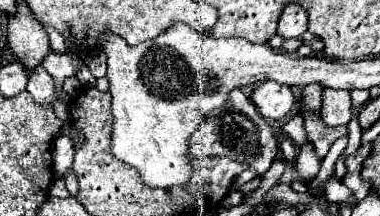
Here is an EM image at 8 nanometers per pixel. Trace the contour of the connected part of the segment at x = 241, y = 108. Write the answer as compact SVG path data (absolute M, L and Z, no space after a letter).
M234 89L218 111L210 111L210 115L202 119L198 131L190 139L190 153L202 153L206 157L232 157L250 163L258 175L264 175L278 155L278 141L274 129L264 121L264 117L260 117L252 101L240 89Z

